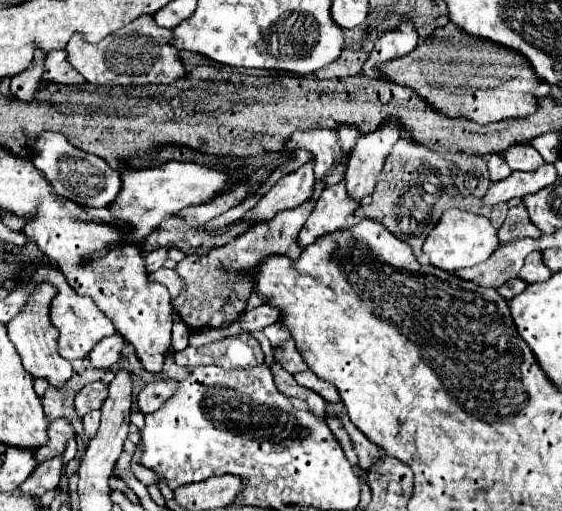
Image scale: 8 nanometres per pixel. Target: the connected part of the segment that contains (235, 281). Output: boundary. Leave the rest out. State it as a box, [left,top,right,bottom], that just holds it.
[174,179,326,329]

